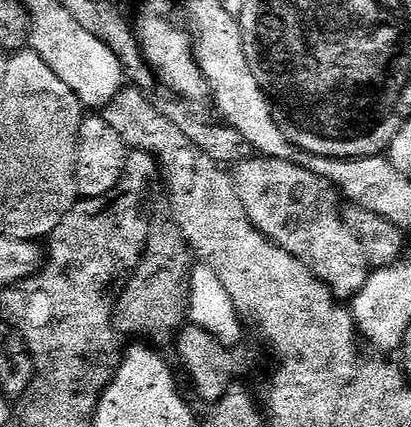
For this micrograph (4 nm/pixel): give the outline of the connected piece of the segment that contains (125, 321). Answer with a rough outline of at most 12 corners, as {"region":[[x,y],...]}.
{"region":[[156,221],[113,306],[120,335],[174,347],[189,318],[193,255]]}

